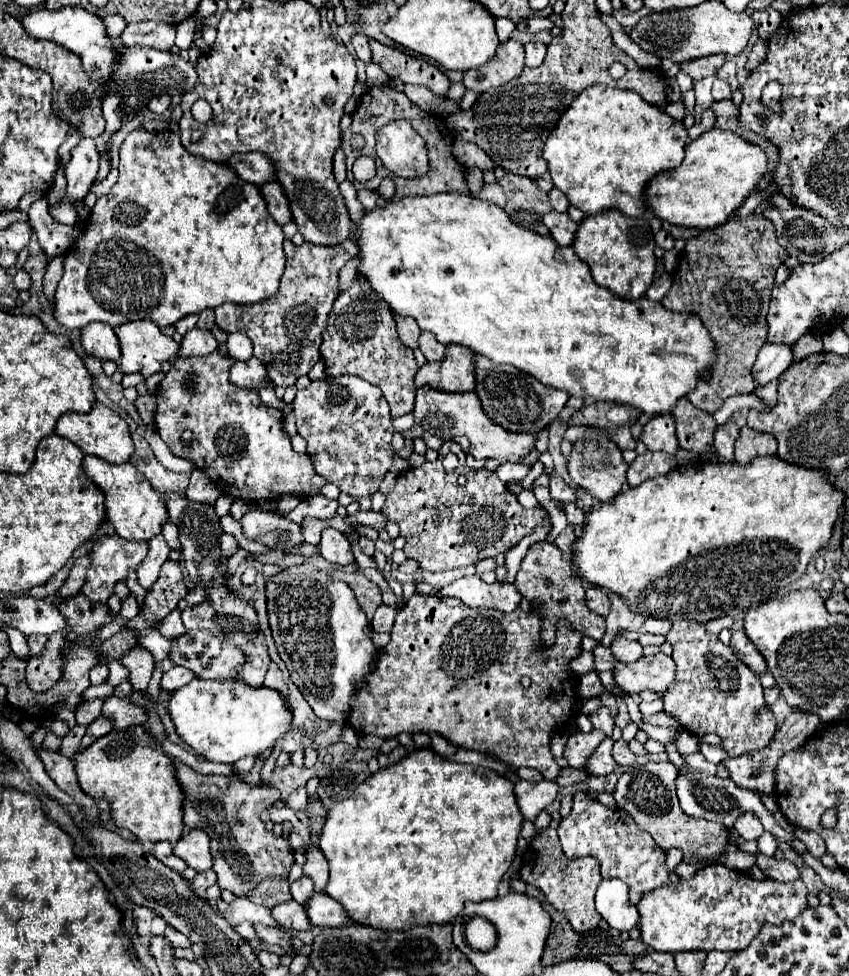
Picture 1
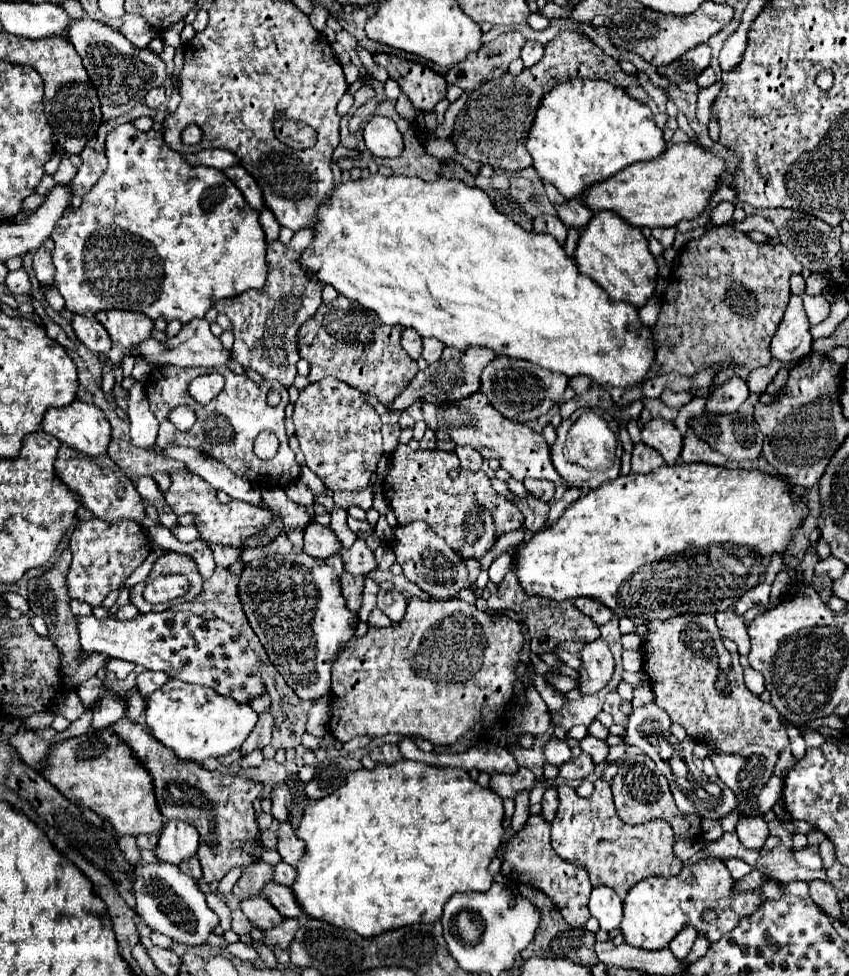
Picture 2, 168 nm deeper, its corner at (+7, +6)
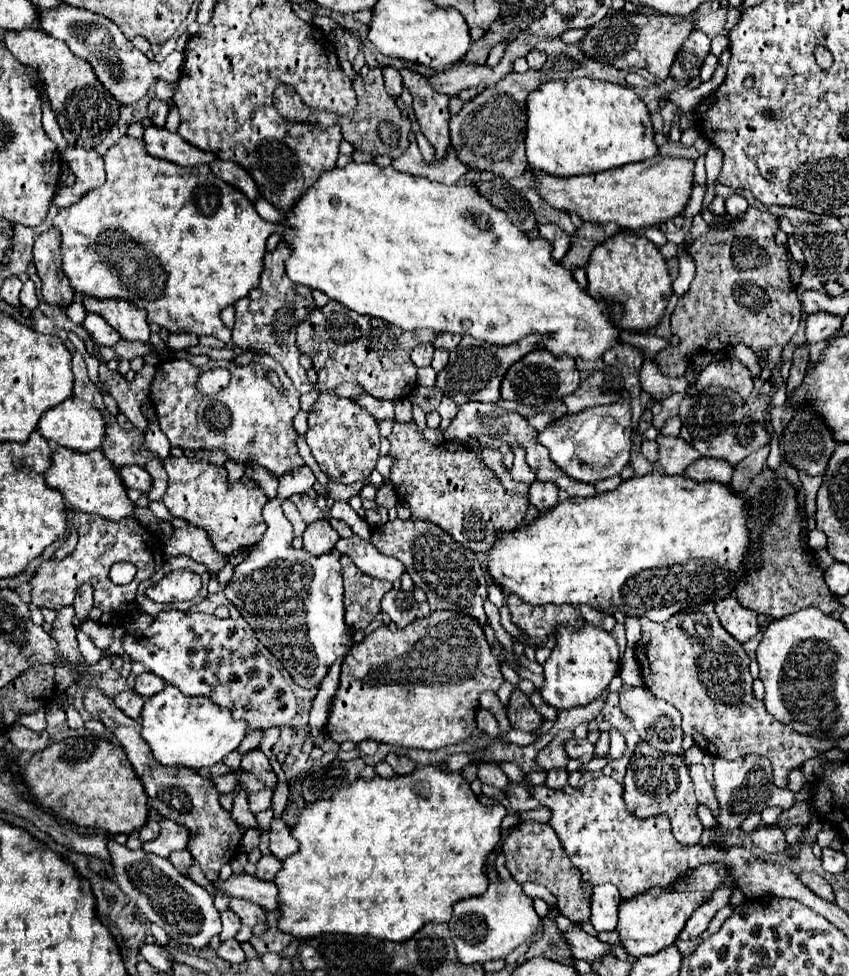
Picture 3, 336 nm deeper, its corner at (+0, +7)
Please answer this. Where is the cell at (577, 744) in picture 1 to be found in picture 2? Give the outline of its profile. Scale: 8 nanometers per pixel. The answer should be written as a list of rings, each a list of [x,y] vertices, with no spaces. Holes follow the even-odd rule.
[[[552,737],[552,739],[546,743],[546,747],[544,747],[544,755],[546,755],[546,761],[548,761],[548,763],[560,767],[562,763],[566,763],[566,761],[572,757],[572,751],[570,751],[566,739],[556,739],[556,737]]]

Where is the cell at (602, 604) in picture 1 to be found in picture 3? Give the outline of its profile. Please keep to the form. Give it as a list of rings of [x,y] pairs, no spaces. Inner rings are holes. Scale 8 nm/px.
[[[579,606],[579,614],[583,616],[583,620],[587,620],[593,626],[603,628],[605,632],[611,632],[615,626],[615,618],[611,614],[601,612],[601,610],[593,610],[591,606]]]

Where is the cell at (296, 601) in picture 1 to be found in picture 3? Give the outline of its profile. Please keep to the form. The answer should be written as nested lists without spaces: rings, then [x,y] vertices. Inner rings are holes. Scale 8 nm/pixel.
[[[273,498],[265,504],[263,516],[267,522],[267,532],[261,542],[245,552],[241,564],[233,568],[233,576],[225,586],[225,598],[241,612],[247,624],[255,630],[259,642],[283,664],[291,678],[303,688],[317,688],[329,666],[345,656],[353,646],[353,630],[343,620],[343,580],[341,580],[341,554],[331,550],[329,554],[311,556],[305,550],[295,550],[291,546],[293,526],[283,516],[281,498]]]

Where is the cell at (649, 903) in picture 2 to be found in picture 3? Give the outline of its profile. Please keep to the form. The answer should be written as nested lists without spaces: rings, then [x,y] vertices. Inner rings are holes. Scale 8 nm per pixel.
[[[705,864],[705,868],[697,868],[697,872],[689,872],[689,876],[681,876],[677,886],[665,890],[649,890],[627,902],[621,902],[617,934],[625,952],[633,958],[639,958],[645,954],[657,954],[661,952],[661,948],[671,946],[677,940],[689,916],[705,900],[709,900],[709,896],[721,884],[725,884],[723,880],[725,880],[725,872],[721,872],[721,864]]]

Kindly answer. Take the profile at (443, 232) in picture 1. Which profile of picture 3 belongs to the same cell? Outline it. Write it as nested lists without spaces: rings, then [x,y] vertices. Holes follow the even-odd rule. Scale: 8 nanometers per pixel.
[[[349,162],[345,168],[333,168],[333,170],[325,170],[319,180],[301,196],[301,200],[293,206],[291,212],[285,214],[285,218],[281,220],[283,236],[281,240],[291,248],[291,256],[285,260],[285,272],[287,278],[295,284],[303,284],[311,290],[321,290],[325,292],[331,300],[341,302],[343,306],[355,310],[357,314],[367,314],[373,318],[381,318],[389,324],[395,324],[403,330],[419,330],[419,328],[429,328],[435,332],[457,332],[461,336],[469,334],[477,340],[485,340],[489,344],[511,344],[517,342],[529,334],[551,334],[545,336],[539,348],[547,348],[553,354],[569,354],[573,358],[583,358],[583,360],[597,360],[599,356],[605,354],[607,348],[617,344],[617,336],[621,334],[621,330],[613,324],[615,320],[619,320],[619,312],[621,306],[613,306],[613,310],[609,312],[609,306],[591,298],[585,290],[579,288],[579,284],[575,282],[573,274],[569,272],[569,268],[561,268],[561,264],[551,260],[551,248],[549,244],[545,244],[545,240],[529,240],[517,226],[513,226],[509,222],[509,218],[505,216],[505,212],[493,208],[489,204],[487,198],[483,198],[475,188],[471,186],[447,186],[441,182],[431,182],[427,178],[419,178],[419,176],[411,176],[411,174],[403,174],[399,170],[395,170],[393,166],[377,166],[375,162],[369,164],[357,164],[357,162]],[[477,216],[485,216],[485,228],[477,226]]]

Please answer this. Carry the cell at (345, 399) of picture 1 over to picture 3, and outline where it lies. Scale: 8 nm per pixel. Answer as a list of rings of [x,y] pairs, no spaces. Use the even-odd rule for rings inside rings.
[[[321,392],[319,400],[309,412],[309,430],[305,440],[313,458],[333,482],[353,484],[357,480],[369,478],[369,474],[375,470],[379,458],[377,420],[373,420],[373,416],[359,408],[351,398],[337,398],[335,394]]]

